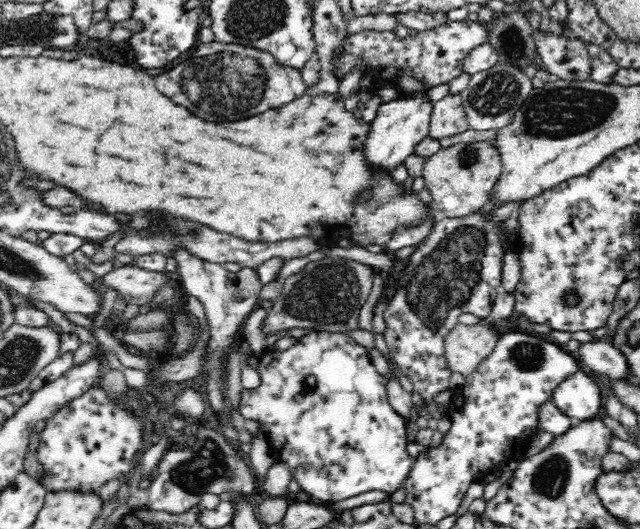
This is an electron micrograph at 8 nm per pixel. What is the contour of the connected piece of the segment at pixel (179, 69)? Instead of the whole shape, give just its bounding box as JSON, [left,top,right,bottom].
[155,43,308,121]

